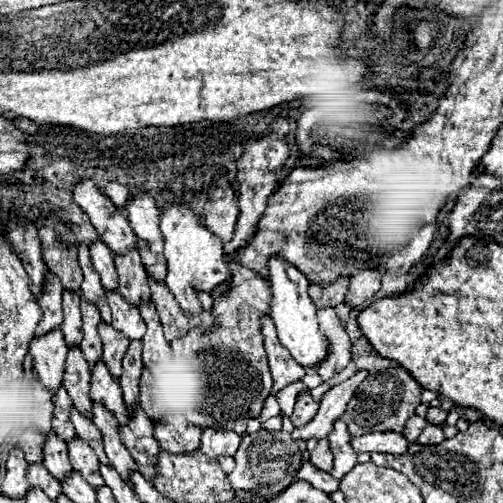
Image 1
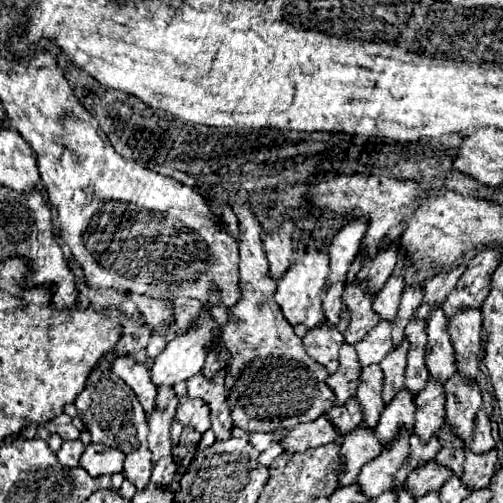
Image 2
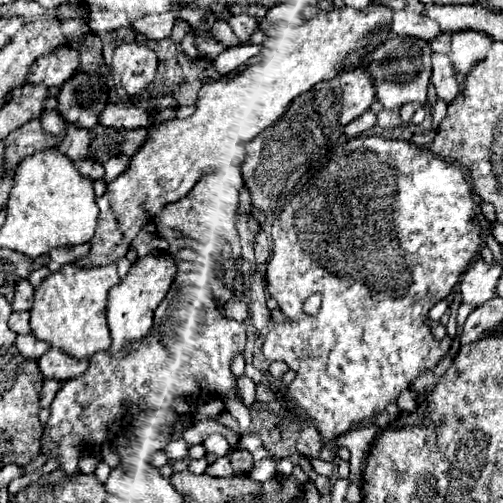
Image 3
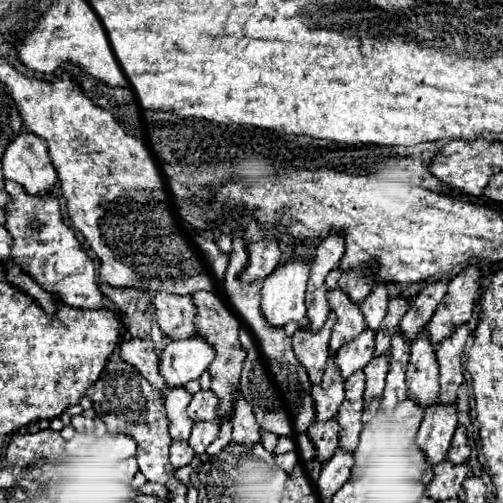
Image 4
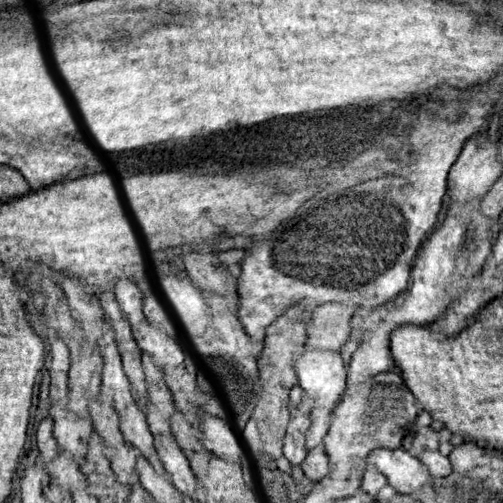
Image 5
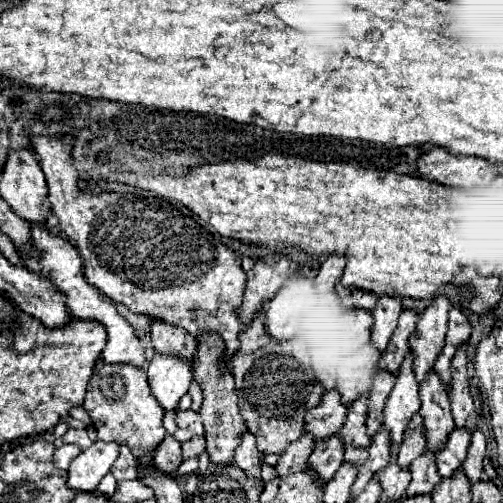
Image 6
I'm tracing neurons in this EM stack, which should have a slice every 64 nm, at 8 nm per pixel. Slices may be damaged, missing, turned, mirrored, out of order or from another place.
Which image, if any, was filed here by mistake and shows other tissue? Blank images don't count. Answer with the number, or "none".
3

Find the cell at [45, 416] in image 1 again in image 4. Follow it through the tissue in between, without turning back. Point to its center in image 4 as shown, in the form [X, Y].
[460, 453]

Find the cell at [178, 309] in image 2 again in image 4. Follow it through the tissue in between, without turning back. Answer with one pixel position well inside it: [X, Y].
[217, 324]

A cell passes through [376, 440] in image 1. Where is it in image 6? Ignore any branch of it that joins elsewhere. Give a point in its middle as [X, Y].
[91, 466]

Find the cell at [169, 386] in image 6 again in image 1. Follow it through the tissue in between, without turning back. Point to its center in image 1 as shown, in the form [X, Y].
[292, 312]

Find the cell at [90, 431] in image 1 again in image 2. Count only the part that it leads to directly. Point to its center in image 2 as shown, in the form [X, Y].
[422, 453]

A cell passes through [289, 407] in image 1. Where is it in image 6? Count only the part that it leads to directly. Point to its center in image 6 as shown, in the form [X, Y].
[190, 425]

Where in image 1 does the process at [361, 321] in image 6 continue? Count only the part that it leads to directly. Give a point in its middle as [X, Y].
[132, 277]

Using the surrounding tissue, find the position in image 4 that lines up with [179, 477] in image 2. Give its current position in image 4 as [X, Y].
[197, 467]

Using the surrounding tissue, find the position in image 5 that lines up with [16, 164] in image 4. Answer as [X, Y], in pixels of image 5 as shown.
[491, 162]

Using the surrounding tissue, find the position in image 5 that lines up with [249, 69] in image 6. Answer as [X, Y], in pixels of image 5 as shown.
[244, 70]

